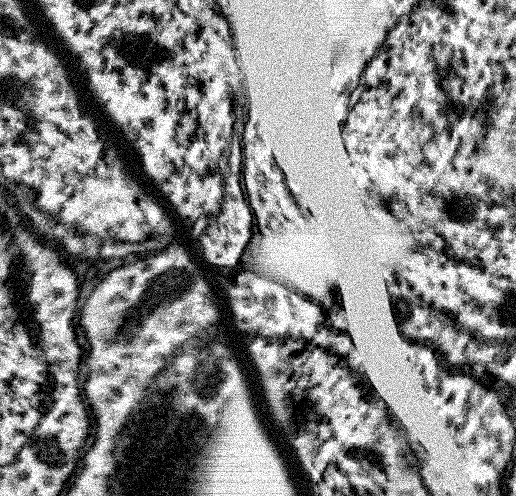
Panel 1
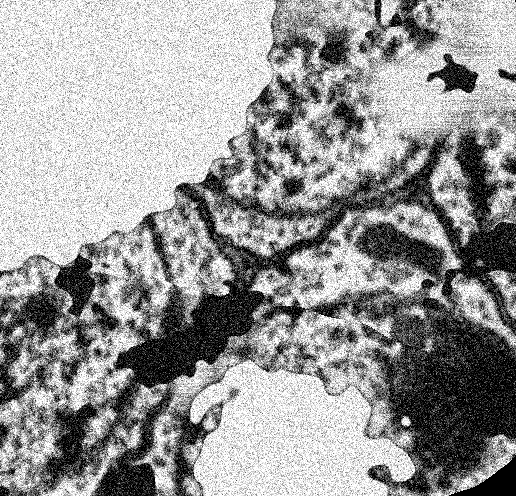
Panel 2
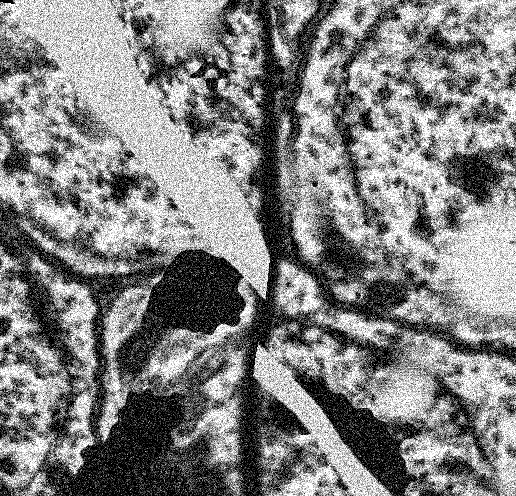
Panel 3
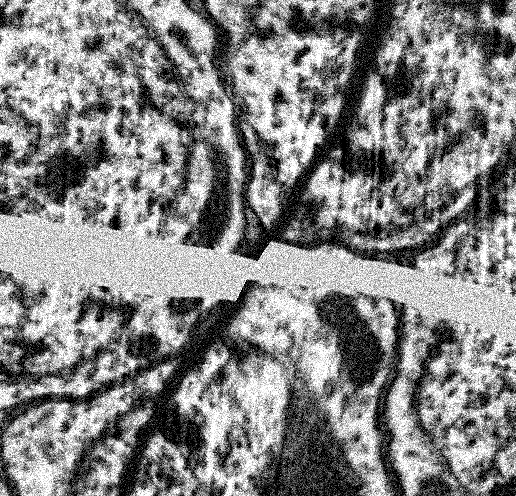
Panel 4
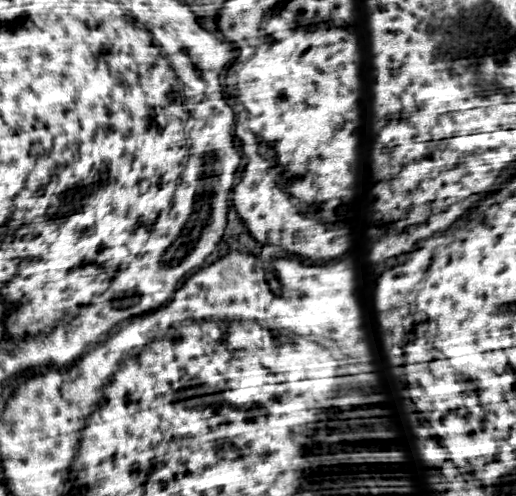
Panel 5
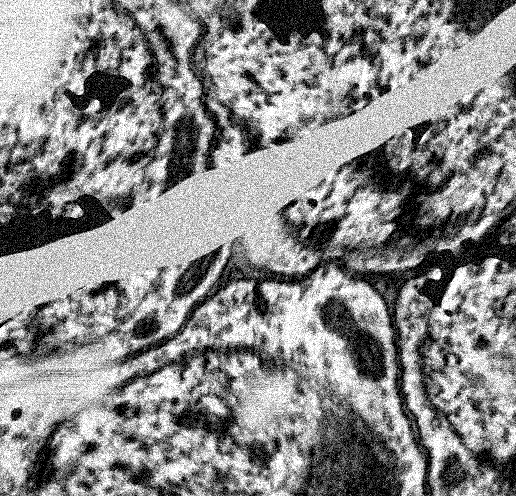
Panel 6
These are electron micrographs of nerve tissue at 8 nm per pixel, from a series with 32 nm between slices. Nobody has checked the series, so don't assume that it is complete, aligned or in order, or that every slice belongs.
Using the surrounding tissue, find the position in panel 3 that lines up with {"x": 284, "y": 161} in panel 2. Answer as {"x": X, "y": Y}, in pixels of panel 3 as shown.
{"x": 244, "y": 161}

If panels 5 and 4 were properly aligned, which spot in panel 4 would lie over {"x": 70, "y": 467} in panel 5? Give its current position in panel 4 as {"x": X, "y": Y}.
{"x": 74, "y": 480}

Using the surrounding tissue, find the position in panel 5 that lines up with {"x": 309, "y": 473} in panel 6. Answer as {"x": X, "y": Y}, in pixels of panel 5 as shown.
{"x": 316, "y": 423}

